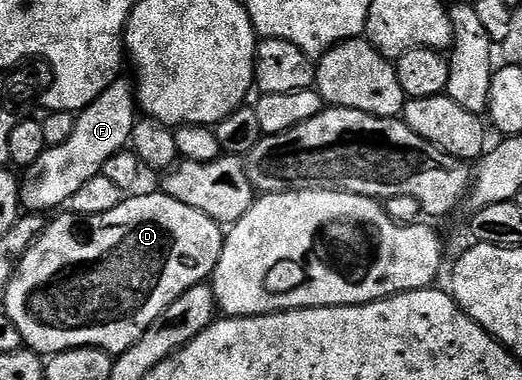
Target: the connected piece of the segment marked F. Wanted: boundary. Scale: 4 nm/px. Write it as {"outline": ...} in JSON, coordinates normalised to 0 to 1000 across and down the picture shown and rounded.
{"outline":[[[241,208],[218,213],[170,284],[146,305],[140,355],[132,355],[130,371],[96,384],[82,400],[79,418],[71,418],[71,429],[42,447],[36,482],[38,542],[52,561],[77,566],[96,563],[126,542],[159,484],[195,458],[211,413],[245,389],[261,316],[262,258],[253,216]]]}

